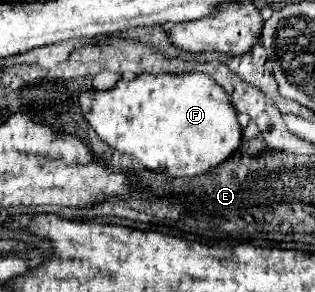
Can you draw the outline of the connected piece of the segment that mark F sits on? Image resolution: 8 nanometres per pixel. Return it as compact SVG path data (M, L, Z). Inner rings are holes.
M136 75L134 79L118 79L112 89L84 91L80 93L80 109L90 127L110 147L134 155L144 167L152 171L164 171L170 177L196 177L238 151L242 141L242 129L236 119L236 111L220 85L208 75Z

